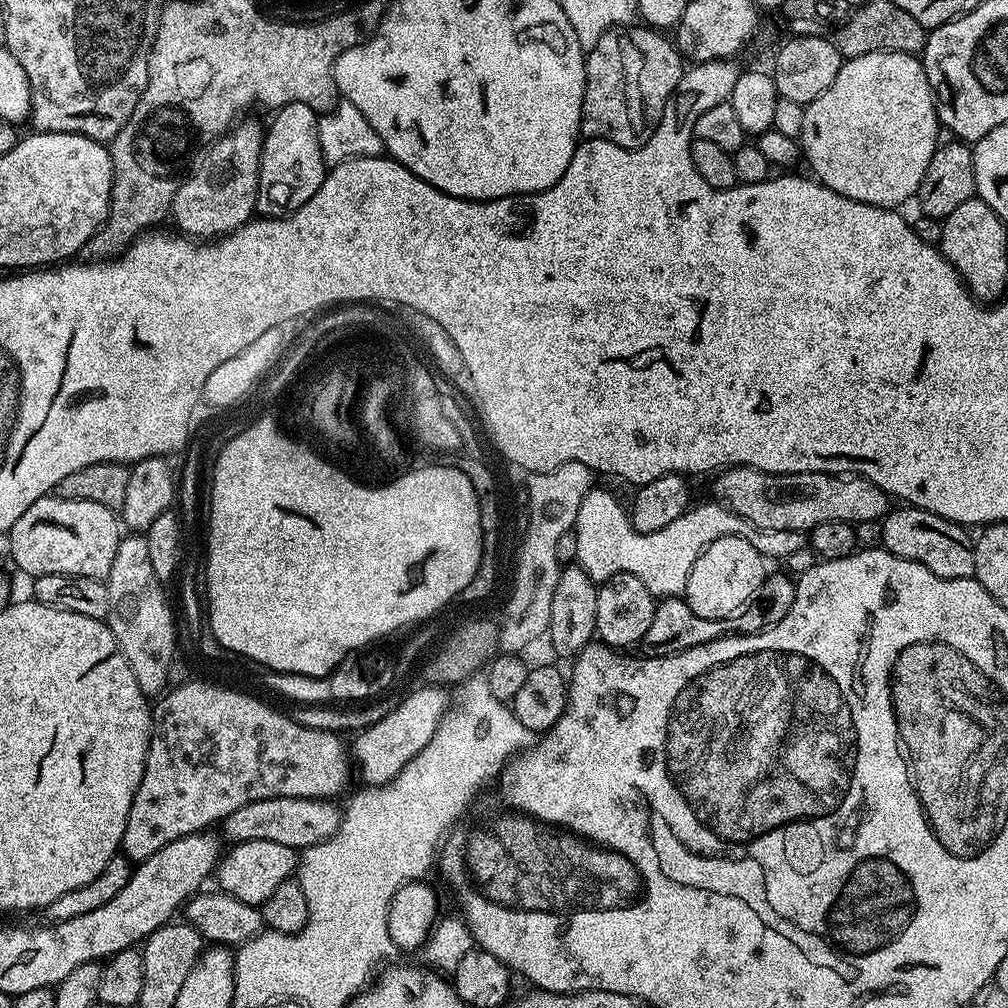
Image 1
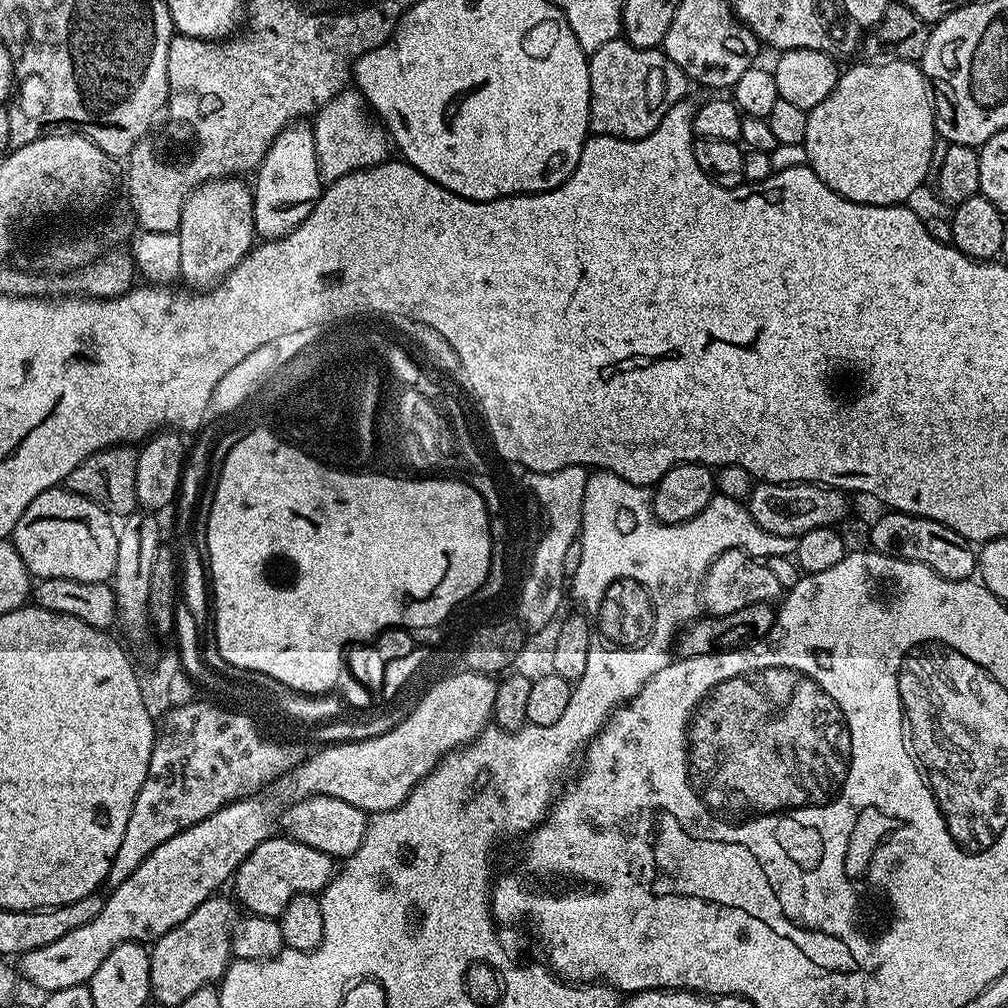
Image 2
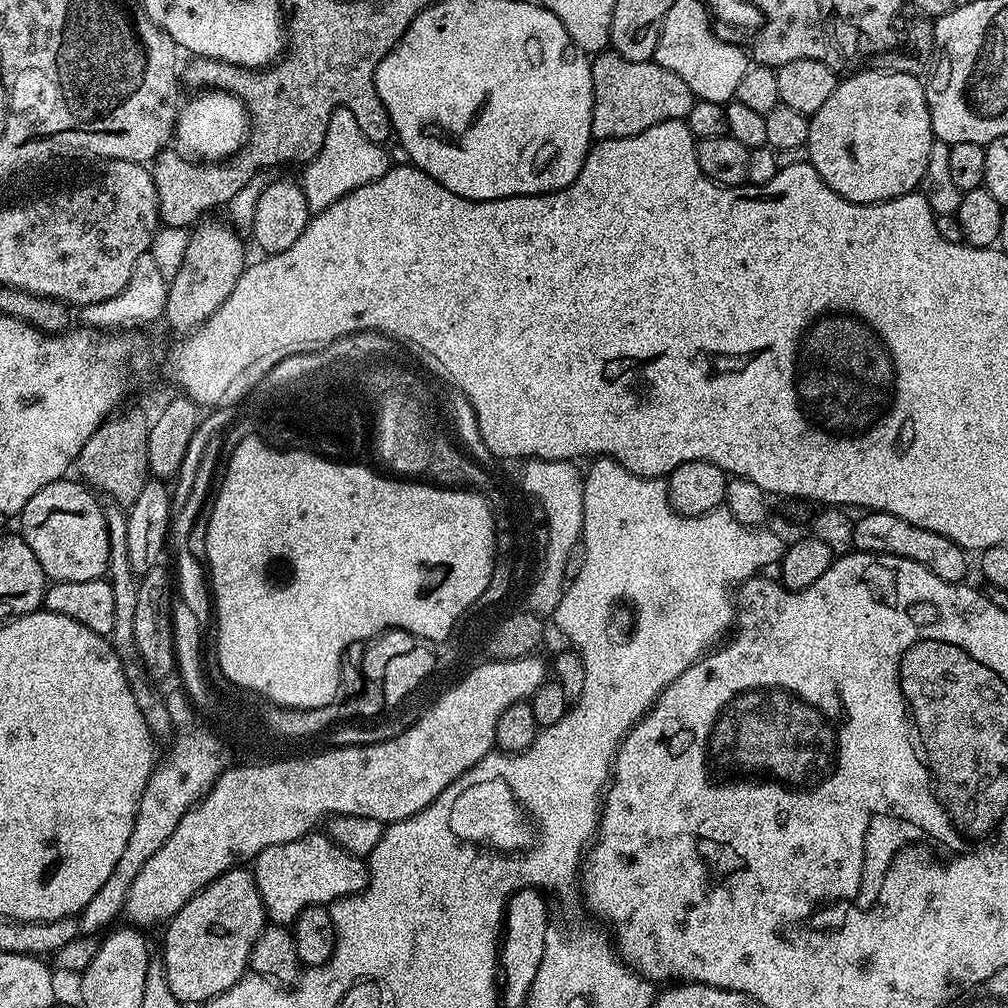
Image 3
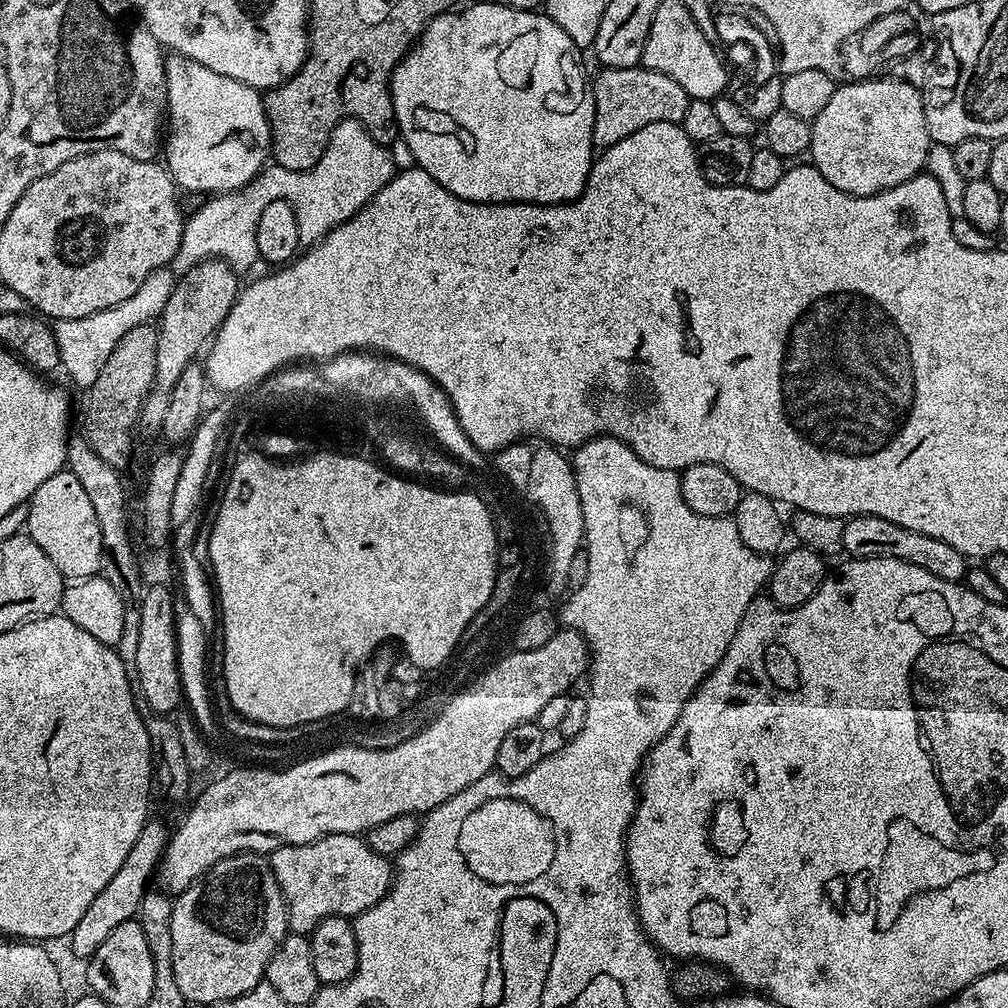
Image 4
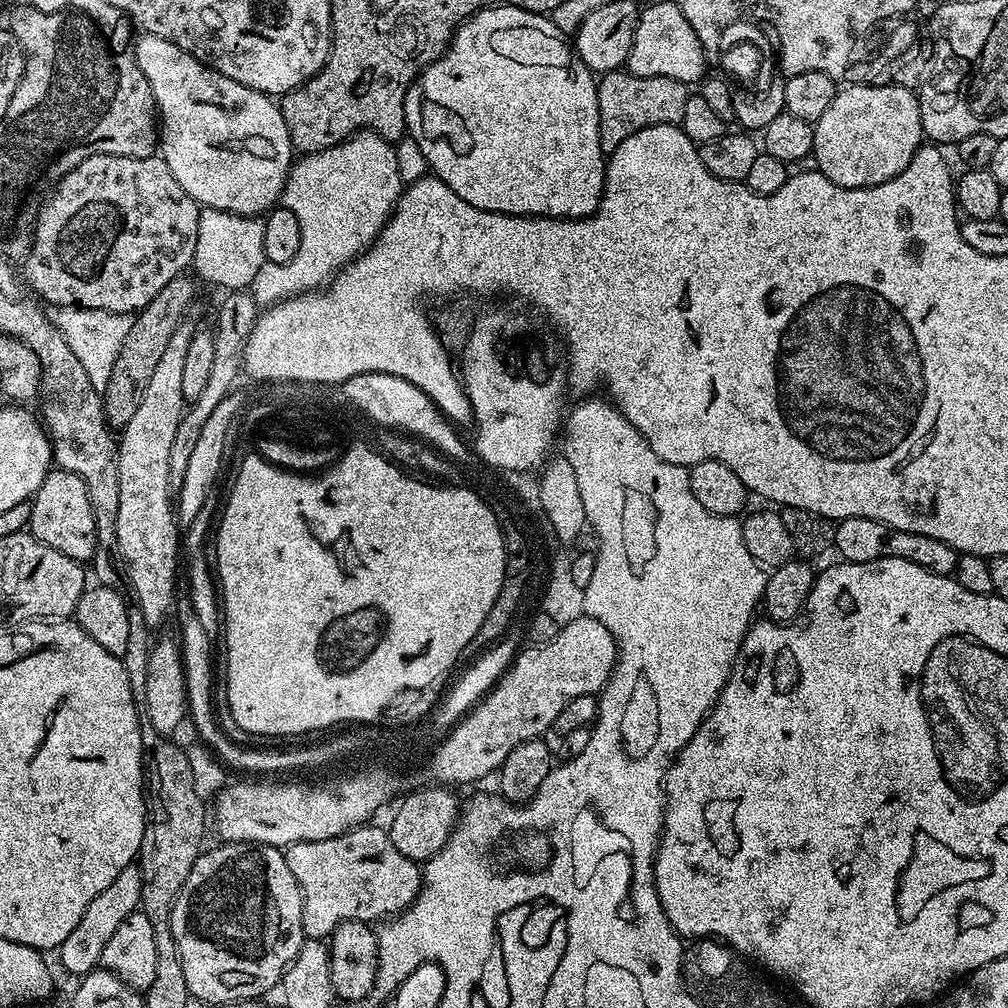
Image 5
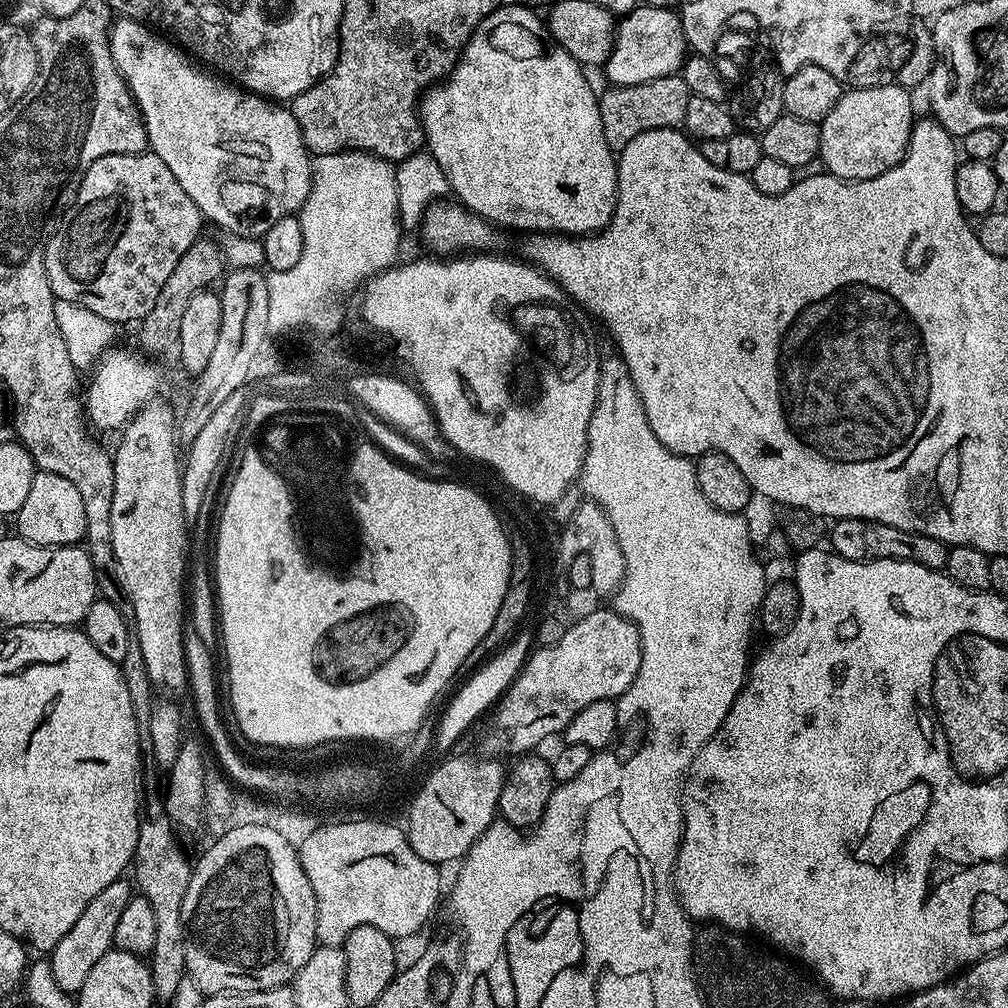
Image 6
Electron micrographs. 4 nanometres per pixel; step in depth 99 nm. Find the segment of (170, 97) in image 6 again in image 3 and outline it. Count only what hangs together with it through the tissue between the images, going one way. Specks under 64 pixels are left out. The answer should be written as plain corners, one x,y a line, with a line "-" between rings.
200,90
193,100
185,99
180,106
180,115
176,117
174,144
185,156
196,162
223,162
236,155
248,143
250,121
244,103
237,96
219,90

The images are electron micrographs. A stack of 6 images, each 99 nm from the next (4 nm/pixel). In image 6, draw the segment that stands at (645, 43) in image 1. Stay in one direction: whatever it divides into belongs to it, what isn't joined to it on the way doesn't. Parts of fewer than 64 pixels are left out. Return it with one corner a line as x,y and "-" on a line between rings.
683,75
654,78
650,82
621,88
608,86
605,89
598,96
602,134
606,134
606,142
613,153
620,153
630,138
638,138
638,134
646,134
646,130
679,129
686,118
686,102
690,93

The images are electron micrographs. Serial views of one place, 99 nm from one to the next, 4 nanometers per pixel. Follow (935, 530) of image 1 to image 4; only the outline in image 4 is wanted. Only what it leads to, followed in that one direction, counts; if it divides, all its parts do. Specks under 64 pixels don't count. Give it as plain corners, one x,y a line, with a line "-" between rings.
854,516
845,519
842,542
844,552
858,560
894,558
902,562
910,562
914,566
922,566
922,570
930,570
930,574
943,580
960,582
966,576
966,558
958,550
954,550
950,542
942,542
942,538
934,538
930,534
918,534
918,530
906,530
906,526
886,522
886,518

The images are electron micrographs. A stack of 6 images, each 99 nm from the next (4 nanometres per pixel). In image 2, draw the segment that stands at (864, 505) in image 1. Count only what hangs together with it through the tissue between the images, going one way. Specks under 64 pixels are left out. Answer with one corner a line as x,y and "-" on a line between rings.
757,483
746,497
748,515
762,530
799,538
806,530
839,525
849,515
849,497
838,488
822,484
766,484

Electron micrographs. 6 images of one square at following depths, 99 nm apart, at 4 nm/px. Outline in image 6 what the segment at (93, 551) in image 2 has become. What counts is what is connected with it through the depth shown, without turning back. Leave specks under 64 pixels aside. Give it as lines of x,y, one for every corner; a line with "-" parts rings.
37,471
30,482
30,490
26,493
26,502
14,513
15,531
21,540
29,540
32,544
44,544
47,548
57,548
67,544
76,546
84,540
86,534
86,509
82,506
82,497
78,494
74,482
62,478
62,474

